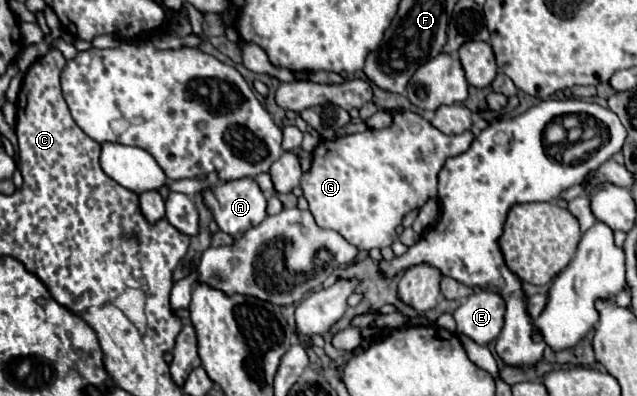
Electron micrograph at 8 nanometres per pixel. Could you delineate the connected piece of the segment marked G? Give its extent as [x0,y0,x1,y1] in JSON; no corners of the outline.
[302,110,474,250]

